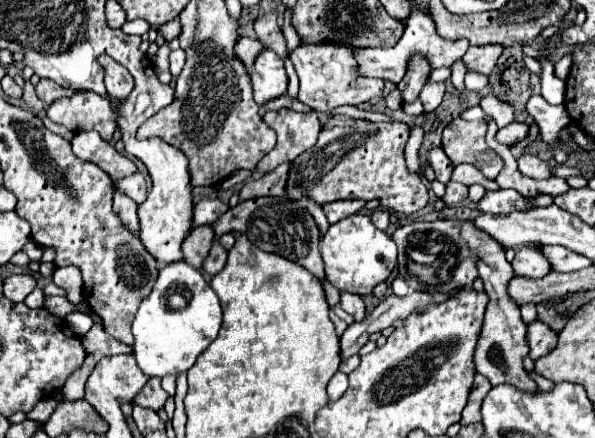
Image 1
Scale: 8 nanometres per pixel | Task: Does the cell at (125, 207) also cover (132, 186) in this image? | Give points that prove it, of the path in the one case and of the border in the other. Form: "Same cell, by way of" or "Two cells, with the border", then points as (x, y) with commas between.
Two cells, with the border (114, 185), (117, 185), (119, 190), (123, 191), (123, 194), (126, 194), (130, 199), (139, 204)

